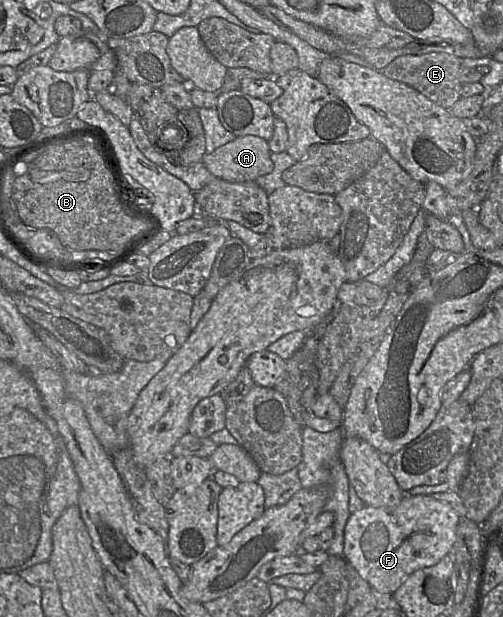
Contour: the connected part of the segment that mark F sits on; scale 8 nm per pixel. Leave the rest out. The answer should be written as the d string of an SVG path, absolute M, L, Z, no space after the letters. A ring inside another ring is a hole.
M405 494L396 506L365 506L348 519L343 557L374 590L394 593L413 572L436 565L452 551L461 519L448 503L431 495Z

